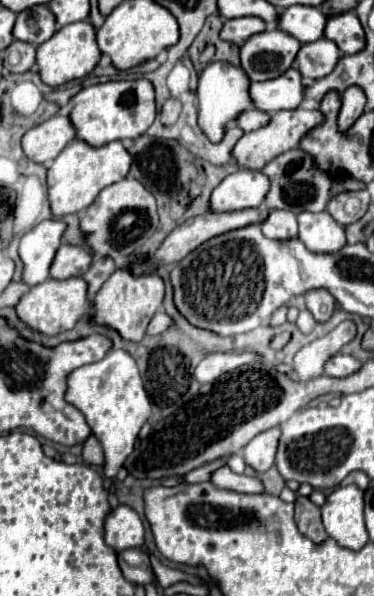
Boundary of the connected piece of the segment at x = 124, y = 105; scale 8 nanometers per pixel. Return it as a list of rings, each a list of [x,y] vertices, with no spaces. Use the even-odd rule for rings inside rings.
[[[125,80],[125,82],[105,82],[87,86],[73,98],[73,108],[69,112],[75,136],[89,146],[103,146],[113,140],[137,138],[147,132],[155,118],[155,94],[149,80]]]

